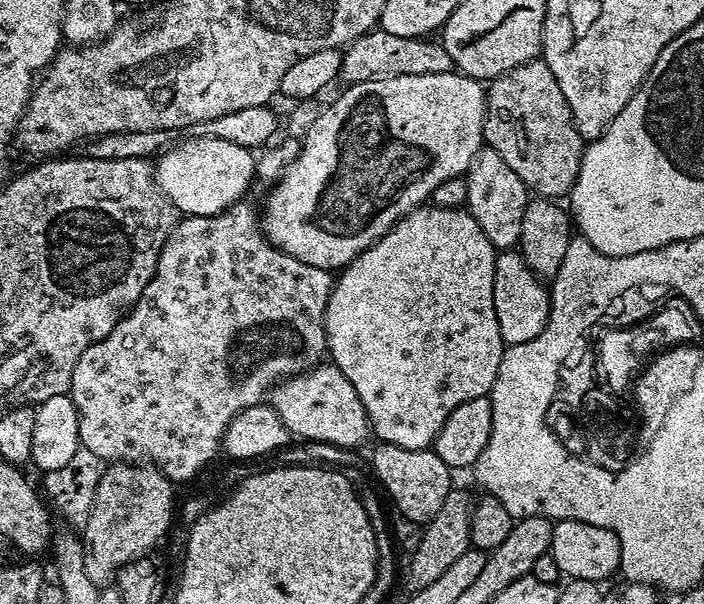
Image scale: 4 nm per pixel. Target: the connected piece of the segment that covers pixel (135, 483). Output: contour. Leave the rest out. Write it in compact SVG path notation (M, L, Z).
M112 462L103 469L89 520L82 527L84 565L90 582L111 585L121 568L129 567L131 560L146 555L163 536L165 539L169 535L174 524L172 488L173 481L151 466Z

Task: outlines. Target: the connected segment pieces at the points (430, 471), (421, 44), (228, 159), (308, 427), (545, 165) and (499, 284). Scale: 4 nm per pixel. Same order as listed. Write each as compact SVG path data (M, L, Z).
M383 442L375 446L377 448L372 452L372 468L376 471L378 484L380 479L379 487L384 487L392 499L391 507L410 518L410 522L421 526L427 524L434 518L434 514L438 514L442 502L446 502L446 494L454 490L453 469L448 468L434 450L402 450L402 446Z
M379 30L367 32L353 40L343 53L339 79L345 85L381 80L387 76L417 76L418 74L442 74L453 71L454 65L450 54L446 54L443 43L436 38L415 36L398 38Z
M194 137L175 146L169 153L160 154L154 164L154 175L158 191L177 213L184 216L217 216L219 212L228 211L251 186L256 176L256 160L249 149L234 142L216 137Z
M321 362L309 372L301 372L299 376L290 376L276 385L270 393L270 407L282 418L293 437L301 436L304 440L317 440L320 444L333 444L336 448L356 448L364 439L369 439L370 425L368 415L346 374L338 370L331 362Z
M543 59L514 66L514 70L497 76L487 85L484 138L487 147L494 149L502 162L522 178L529 193L540 198L561 198L571 193L586 141L574 126L558 78L550 74L550 66L546 66Z
M505 249L497 253L494 270L494 312L497 315L499 333L505 345L521 345L545 329L549 320L551 297L539 277L529 270L519 251Z

